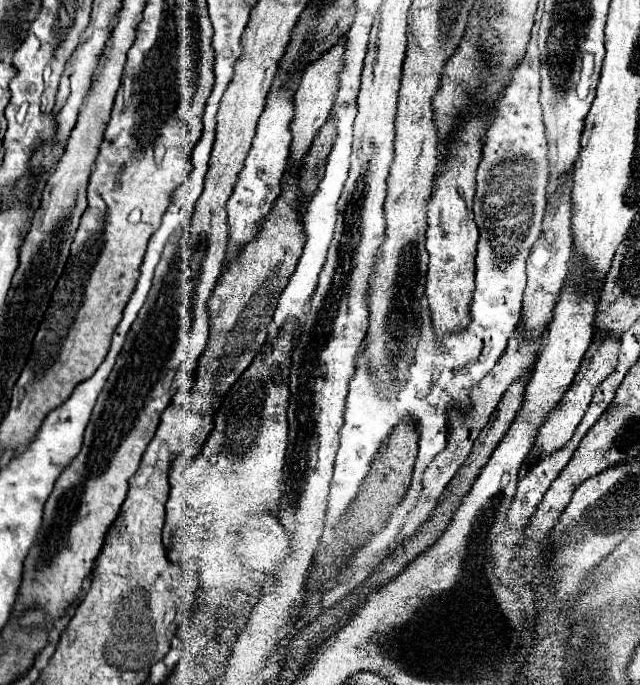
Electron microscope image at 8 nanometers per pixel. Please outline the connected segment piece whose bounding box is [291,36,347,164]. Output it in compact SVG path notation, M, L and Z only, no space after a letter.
M341 36L321 58L317 58L313 64L309 64L305 68L305 74L301 78L301 84L295 92L295 118L291 122L291 132L293 132L293 144L291 144L291 160L295 164L301 162L301 158L307 154L317 130L325 124L325 120L329 118L329 112L333 108L333 100L335 94L339 90L339 74L345 66L345 52L347 46L347 36Z

